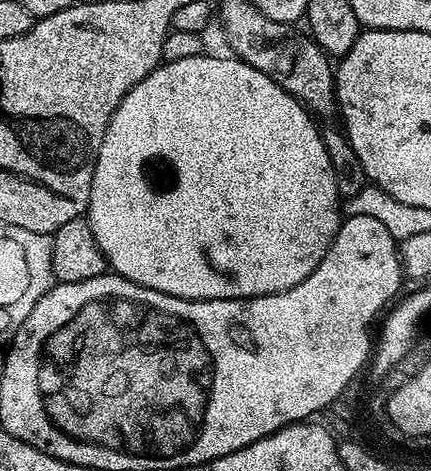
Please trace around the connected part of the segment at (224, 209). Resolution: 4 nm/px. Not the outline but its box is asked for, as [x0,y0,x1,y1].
[85,53,341,299]

